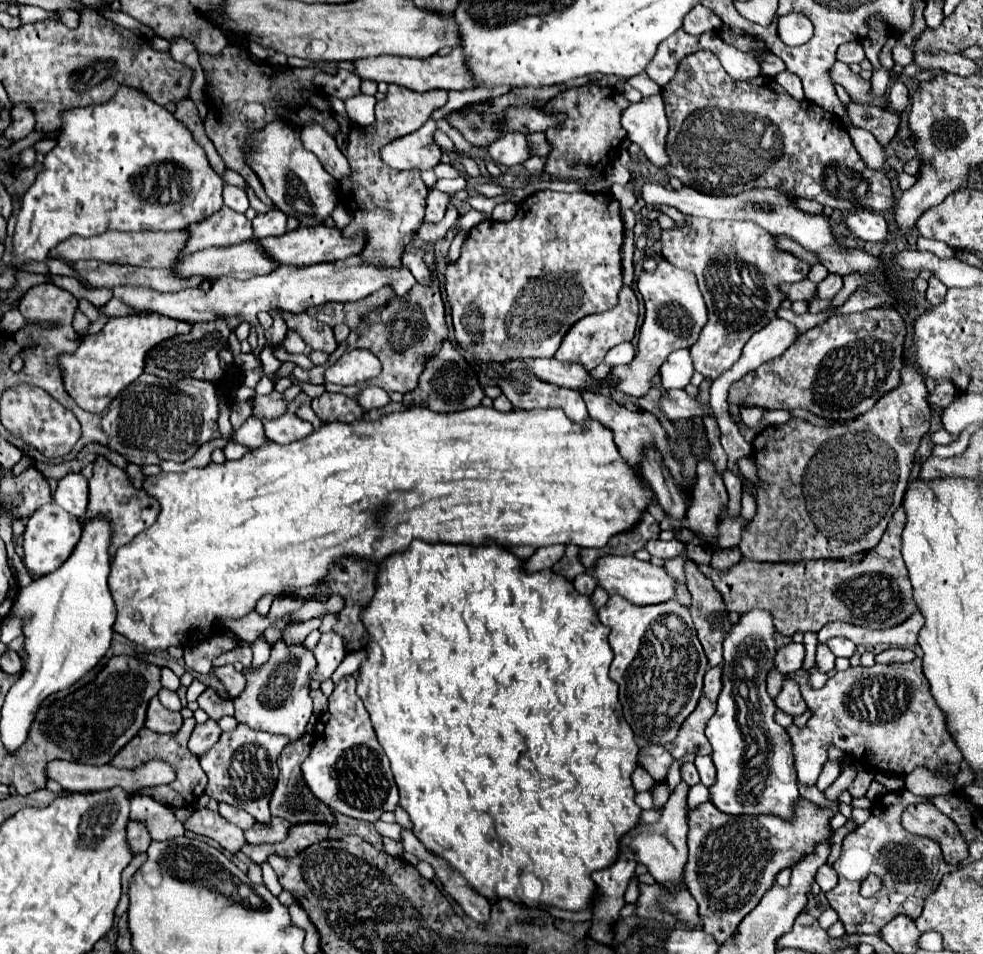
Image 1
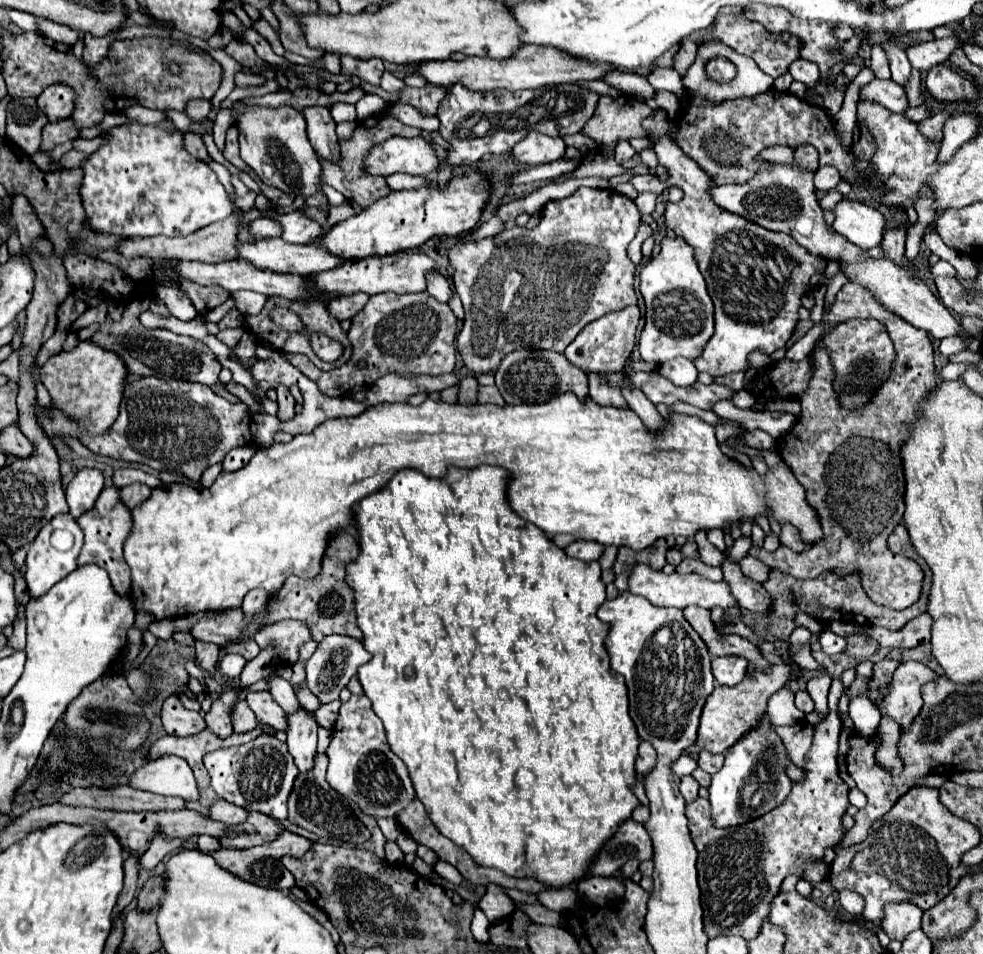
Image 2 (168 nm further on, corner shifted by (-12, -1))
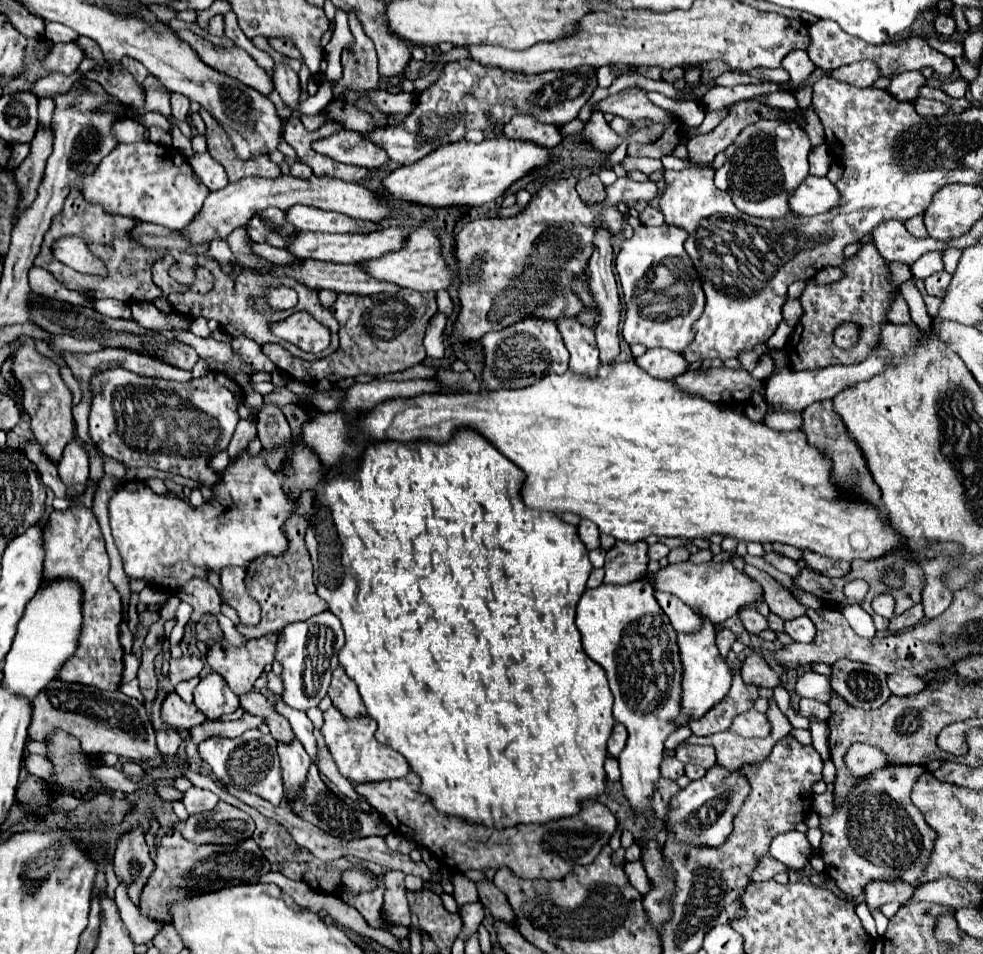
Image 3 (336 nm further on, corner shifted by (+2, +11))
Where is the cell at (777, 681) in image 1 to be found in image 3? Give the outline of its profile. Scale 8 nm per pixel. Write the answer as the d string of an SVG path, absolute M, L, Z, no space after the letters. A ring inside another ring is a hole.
M656 592L656 600L662 604L662 610L668 614L672 626L678 632L696 632L702 628L700 616L696 612L692 612L692 608L688 608L680 598L676 598L672 594Z

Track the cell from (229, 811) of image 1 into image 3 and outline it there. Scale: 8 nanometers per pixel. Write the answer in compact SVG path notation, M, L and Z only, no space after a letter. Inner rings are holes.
M192 786L190 790L186 790L186 792L184 792L184 798L182 798L182 802L184 802L188 814L208 812L208 810L216 808L218 800L220 800L220 798L218 798L214 792L202 790L202 788L196 788L196 786Z

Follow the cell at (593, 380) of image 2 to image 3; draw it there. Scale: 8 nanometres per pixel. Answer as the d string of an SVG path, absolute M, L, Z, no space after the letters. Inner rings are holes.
M576 318L558 320L558 330L570 352L570 370L576 374L594 378L600 366L594 330L588 326L582 326Z

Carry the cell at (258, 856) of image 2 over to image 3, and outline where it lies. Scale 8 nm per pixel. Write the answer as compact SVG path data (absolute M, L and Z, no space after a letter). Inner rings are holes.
M178 830L168 832L158 844L156 868L140 894L140 912L156 922L166 922L168 904L180 896L192 896L194 892L212 892L236 884L254 884L264 874L262 848L252 840L240 844L194 844L186 840Z

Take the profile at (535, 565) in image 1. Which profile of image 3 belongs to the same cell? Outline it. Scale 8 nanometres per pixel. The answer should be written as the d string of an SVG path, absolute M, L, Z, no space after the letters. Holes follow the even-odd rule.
M580 520L580 524L578 524L578 536L580 536L580 540L584 542L584 546L588 550L594 550L594 548L600 546L600 540L598 540L600 532L598 532L596 524L592 524L590 520Z

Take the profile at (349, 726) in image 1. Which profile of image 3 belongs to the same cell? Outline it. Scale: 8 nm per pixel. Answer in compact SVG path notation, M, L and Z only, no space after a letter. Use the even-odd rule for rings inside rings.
M330 706L324 712L324 726L322 726L322 736L326 740L326 748L332 754L332 760L336 762L340 774L350 780L352 784L366 784L366 782L384 782L384 780L394 780L394 778L404 778L410 768L408 762L392 748L380 744L374 738L376 732L376 722L364 714L356 718L346 718L336 706Z

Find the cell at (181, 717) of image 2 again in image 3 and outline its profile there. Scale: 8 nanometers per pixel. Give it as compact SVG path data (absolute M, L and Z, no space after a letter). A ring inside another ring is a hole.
M176 692L166 694L160 714L168 726L174 726L178 730L194 728L196 724L202 724L206 720L206 716L194 704L186 704Z

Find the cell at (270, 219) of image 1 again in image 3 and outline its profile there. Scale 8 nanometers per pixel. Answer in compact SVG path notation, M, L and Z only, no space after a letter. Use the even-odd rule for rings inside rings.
M292 206L286 210L286 222L302 232L374 232L378 224L356 220L340 212L320 210L316 206Z

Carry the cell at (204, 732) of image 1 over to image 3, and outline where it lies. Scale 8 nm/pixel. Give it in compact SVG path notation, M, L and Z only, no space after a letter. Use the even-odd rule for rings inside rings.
M210 672L200 680L194 690L194 704L208 720L218 720L220 716L230 714L240 706L236 694L228 688L218 672Z

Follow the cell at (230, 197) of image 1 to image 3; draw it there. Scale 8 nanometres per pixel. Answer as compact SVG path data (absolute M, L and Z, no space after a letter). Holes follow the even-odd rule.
M208 152L194 154L192 156L192 168L194 168L194 172L198 172L202 182L210 190L222 190L228 186L228 174L226 174L224 166L218 164Z

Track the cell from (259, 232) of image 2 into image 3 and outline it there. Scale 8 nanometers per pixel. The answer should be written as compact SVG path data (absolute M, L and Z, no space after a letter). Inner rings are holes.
M268 208L266 212L256 214L248 222L248 236L254 242L266 242L270 246L280 248L280 232L296 232L284 224L284 212L278 208Z

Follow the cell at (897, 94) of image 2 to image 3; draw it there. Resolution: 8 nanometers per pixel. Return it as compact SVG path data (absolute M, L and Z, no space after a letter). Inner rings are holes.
M902 72L892 78L888 92L898 102L914 102L918 96L918 88L924 84L922 72Z

